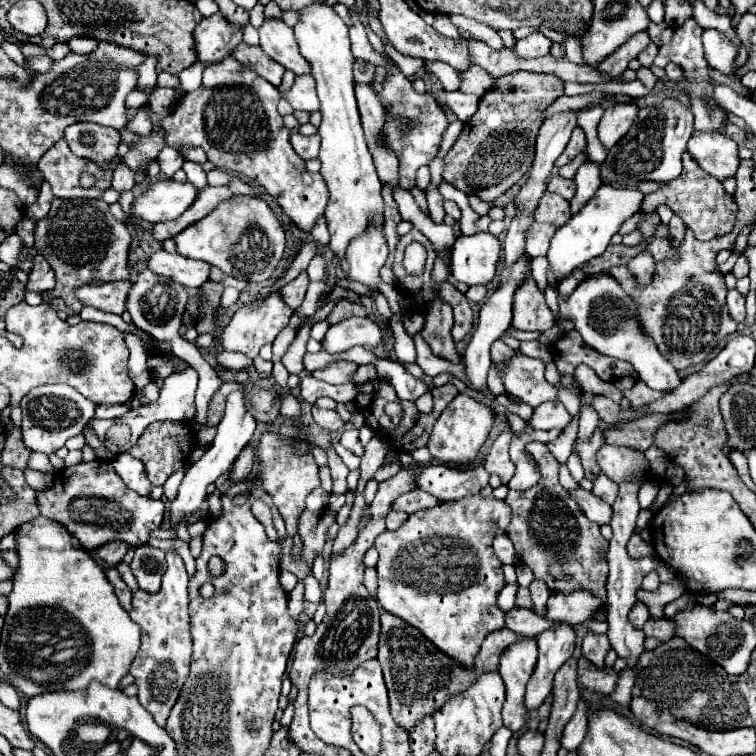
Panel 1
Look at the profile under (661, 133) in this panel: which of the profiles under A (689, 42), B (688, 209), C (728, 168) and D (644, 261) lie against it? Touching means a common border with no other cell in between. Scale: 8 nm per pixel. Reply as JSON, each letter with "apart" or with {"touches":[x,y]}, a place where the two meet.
{"A":{"touches":[693,118]},"B":{"touches":[681,169]},"C":{"touches":[688,140]},"D":"apart"}

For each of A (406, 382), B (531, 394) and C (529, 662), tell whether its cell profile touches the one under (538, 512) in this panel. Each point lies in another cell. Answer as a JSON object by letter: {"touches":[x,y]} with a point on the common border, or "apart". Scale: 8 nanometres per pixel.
{"A":"apart","B":"apart","C":"apart"}

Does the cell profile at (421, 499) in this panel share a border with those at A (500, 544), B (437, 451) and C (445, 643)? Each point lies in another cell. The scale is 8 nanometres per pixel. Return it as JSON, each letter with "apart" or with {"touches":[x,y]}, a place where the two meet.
{"A":"apart","B":"apart","C":{"touches":[425,508]}}

